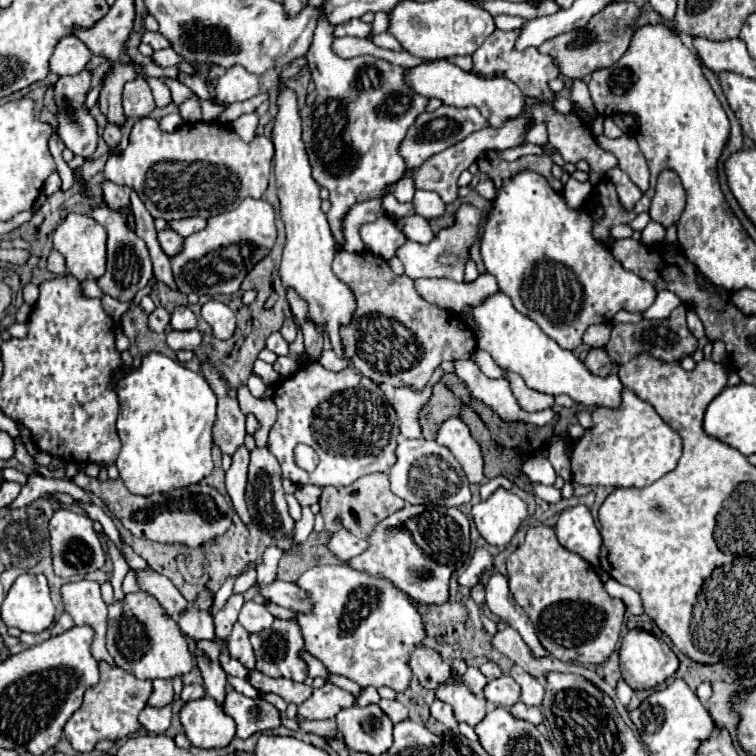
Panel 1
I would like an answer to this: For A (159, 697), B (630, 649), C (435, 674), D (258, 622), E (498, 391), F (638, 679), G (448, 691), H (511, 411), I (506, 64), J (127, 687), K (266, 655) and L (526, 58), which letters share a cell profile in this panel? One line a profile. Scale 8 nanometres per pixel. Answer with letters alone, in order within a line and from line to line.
A
B F
C
D
E H
G
I L
J
K

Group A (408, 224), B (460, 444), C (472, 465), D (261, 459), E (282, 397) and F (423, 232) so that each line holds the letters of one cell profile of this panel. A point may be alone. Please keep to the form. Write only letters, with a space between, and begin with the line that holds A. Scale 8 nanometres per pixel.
A F
B C
D
E

